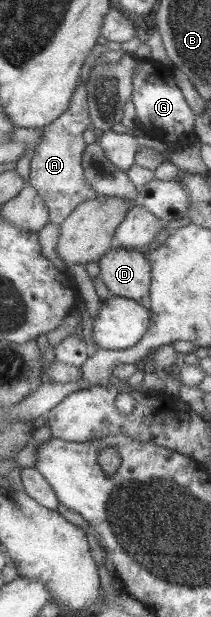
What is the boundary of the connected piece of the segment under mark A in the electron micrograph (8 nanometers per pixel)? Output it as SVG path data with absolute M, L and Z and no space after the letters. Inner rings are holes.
M92 50L91 55L82 63L79 81L71 96L68 108L50 124L40 128L41 138L34 146L33 156L30 160L28 182L30 186L34 187L34 190L38 191L45 202L49 210L48 222L50 224L60 225L77 204L94 196L93 190L87 186L83 179L80 157L82 149L86 145L82 141L82 132L91 123L85 84L97 56L98 52Z

